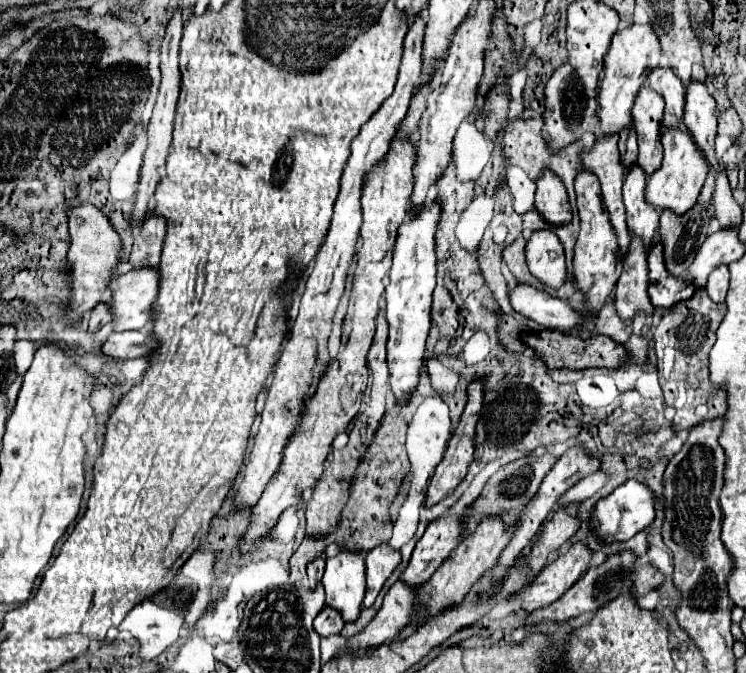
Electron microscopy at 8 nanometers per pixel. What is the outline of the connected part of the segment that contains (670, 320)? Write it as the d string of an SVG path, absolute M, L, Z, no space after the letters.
M697 289L691 299L675 303L671 309L655 309L651 333L655 337L657 373L665 395L665 403L675 407L675 431L693 427L693 411L699 403L709 403L705 419L723 415L727 409L727 393L715 387L709 379L709 351L715 343L715 331L721 325L727 309L723 303L713 303L707 289Z

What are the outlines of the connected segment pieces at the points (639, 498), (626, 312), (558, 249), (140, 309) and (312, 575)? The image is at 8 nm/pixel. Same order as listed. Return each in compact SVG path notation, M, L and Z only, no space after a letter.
M637 479L625 481L611 495L603 497L595 505L595 515L593 515L593 527L595 527L597 535L607 543L611 543L611 541L627 541L635 533L649 527L653 521L655 521L655 497L653 497L653 491L649 489L647 483L641 483Z
M629 235L631 243L629 243L629 251L623 259L623 273L615 285L615 309L619 313L621 319L631 321L635 317L637 311L645 311L651 313L653 305L651 299L647 295L647 287L649 287L649 269L647 269L647 249L643 247L643 239L639 239L637 235Z
M535 231L527 241L529 271L547 287L559 289L567 281L563 245L551 231Z
M157 267L131 269L111 283L111 311L119 315L115 331L143 329L153 323L157 313L153 309L159 295L161 273Z
M321 553L319 557L315 557L315 559L307 565L307 575L309 575L309 579L321 579L321 575L323 575L323 565L325 565L325 553Z

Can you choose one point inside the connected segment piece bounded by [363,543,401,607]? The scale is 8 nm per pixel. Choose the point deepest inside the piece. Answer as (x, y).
(381, 561)

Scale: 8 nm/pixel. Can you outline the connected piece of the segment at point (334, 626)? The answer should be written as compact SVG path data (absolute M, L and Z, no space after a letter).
M323 607L321 611L319 611L319 615L315 617L315 623L313 623L313 627L315 627L315 631L321 635L321 637L327 637L327 635L337 635L339 631L341 631L341 627L343 627L343 617L339 615L339 611L335 611L333 607Z

